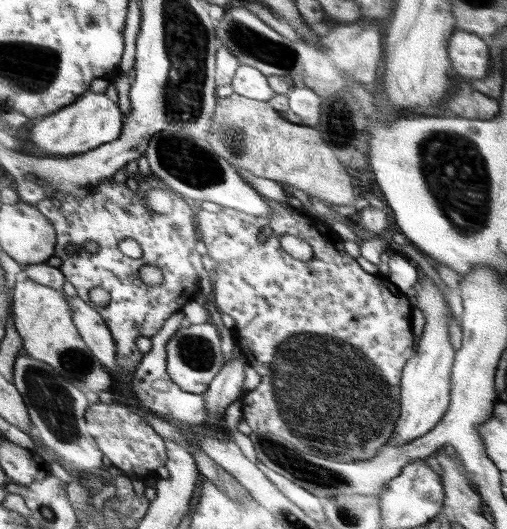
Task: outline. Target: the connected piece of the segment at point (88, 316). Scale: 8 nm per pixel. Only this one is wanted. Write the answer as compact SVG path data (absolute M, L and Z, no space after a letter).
M65 296L65 301L71 309L75 328L95 358L102 362L107 371L117 372L115 341L105 319L95 306L83 302L81 298Z

